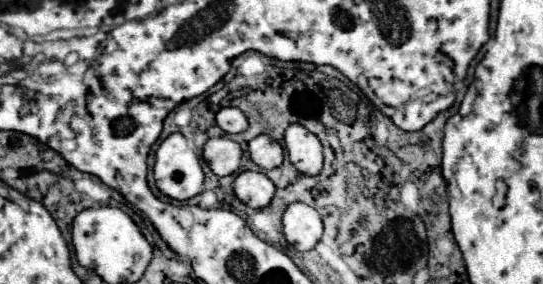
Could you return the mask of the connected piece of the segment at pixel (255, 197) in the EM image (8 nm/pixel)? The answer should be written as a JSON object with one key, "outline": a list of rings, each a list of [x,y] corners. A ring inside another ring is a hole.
{"outline":[[[241,172],[235,176],[233,192],[245,206],[265,208],[275,194],[275,184],[261,172]]]}

